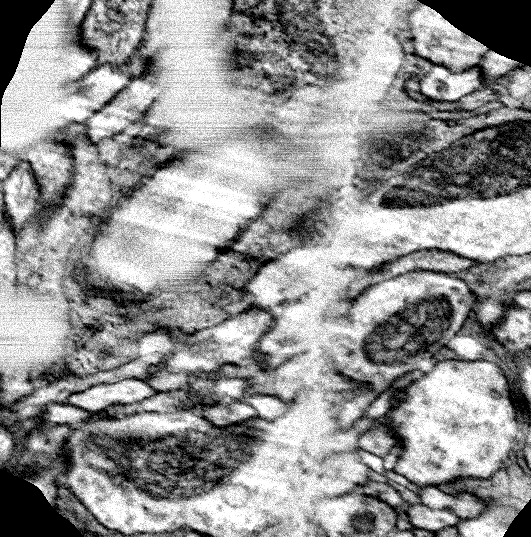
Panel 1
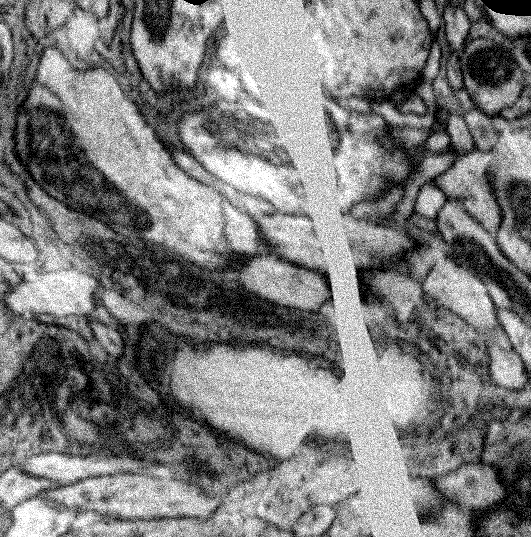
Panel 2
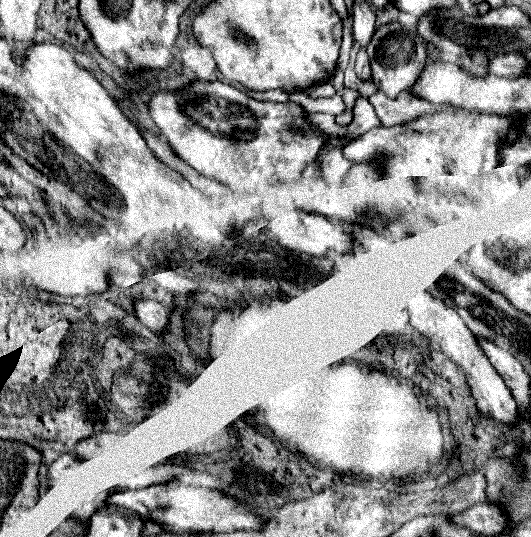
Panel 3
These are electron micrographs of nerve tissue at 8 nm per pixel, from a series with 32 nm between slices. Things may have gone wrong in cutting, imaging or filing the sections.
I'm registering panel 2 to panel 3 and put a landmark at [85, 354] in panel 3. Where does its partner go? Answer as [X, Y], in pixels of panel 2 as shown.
[47, 375]

